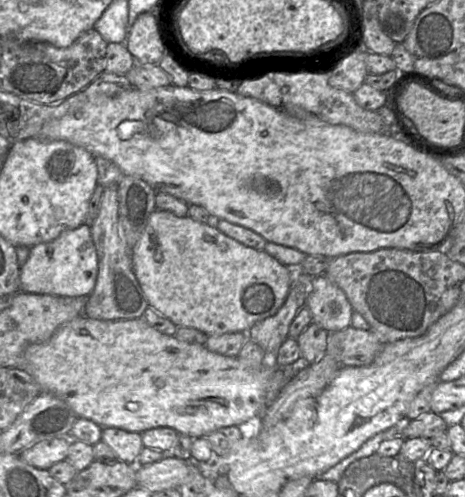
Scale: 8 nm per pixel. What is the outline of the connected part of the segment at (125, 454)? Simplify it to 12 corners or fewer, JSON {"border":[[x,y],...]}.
{"border":[[103,428],[101,440],[119,461],[136,465],[142,435]]}

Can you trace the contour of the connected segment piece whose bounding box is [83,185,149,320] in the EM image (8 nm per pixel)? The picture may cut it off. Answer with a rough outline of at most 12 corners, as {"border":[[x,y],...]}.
{"border":[[118,186],[104,189],[90,226],[98,275],[83,315],[143,317],[132,269]]}

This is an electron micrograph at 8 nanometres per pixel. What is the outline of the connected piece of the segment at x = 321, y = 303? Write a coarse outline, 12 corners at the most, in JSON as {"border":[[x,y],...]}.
{"border":[[325,274],[312,277],[306,306],[329,333],[351,324],[347,296]]}

